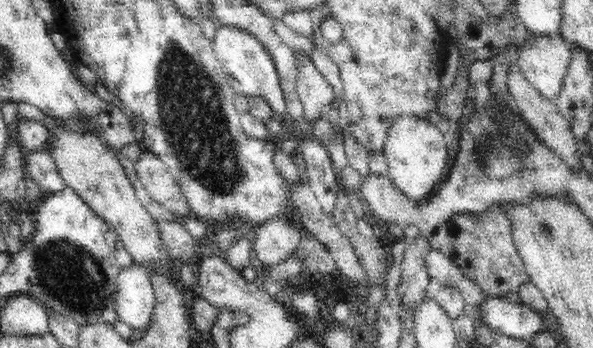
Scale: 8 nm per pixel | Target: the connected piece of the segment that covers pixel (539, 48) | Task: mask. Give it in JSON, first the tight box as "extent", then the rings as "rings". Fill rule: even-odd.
{"extent":[515,35,574,103],"rings":[[[534,35],[533,40],[525,45],[520,53],[515,53],[518,65],[525,71],[527,80],[542,94],[542,97],[556,103],[564,87],[564,82],[573,62],[574,47],[560,36],[542,38]]]}

